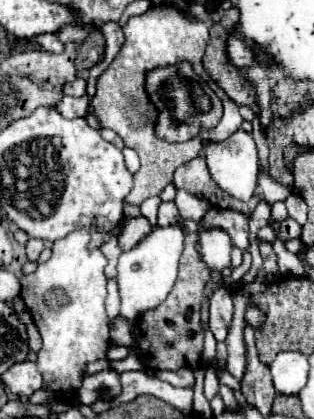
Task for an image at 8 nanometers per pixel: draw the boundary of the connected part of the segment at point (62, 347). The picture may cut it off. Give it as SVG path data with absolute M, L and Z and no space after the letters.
M76 228L66 238L56 240L48 262L38 264L36 272L22 278L20 298L30 310L42 334L42 350L38 352L38 368L44 376L44 388L62 398L72 398L82 384L84 366L104 358L110 342L110 320L104 310L106 298L106 256L100 248L88 248L90 234Z

